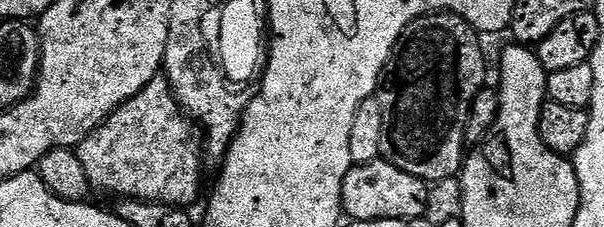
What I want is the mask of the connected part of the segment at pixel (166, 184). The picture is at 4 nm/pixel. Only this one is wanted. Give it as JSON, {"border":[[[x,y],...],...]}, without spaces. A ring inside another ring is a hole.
{"border":[[[164,77],[144,85],[136,97],[113,111],[76,150],[91,188],[118,195],[119,200],[166,203],[186,209],[202,191],[204,139],[194,120],[179,107]]]}

